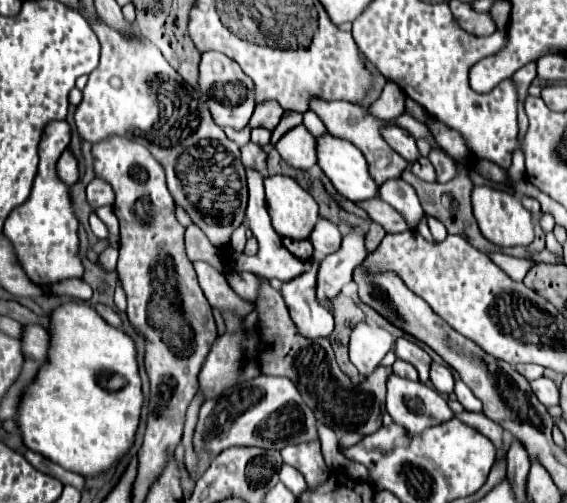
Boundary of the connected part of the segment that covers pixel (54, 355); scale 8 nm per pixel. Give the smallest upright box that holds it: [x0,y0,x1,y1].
[18,303,144,477]

